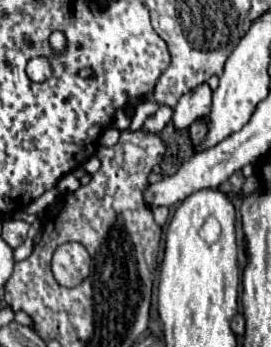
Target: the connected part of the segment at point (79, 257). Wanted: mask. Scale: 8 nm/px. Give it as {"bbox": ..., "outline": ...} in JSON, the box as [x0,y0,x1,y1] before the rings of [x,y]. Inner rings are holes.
{"bbox":[53,243,89,287],"outline":[[[63,243],[53,255],[53,275],[63,287],[77,287],[89,275],[89,253],[81,243]]]}

